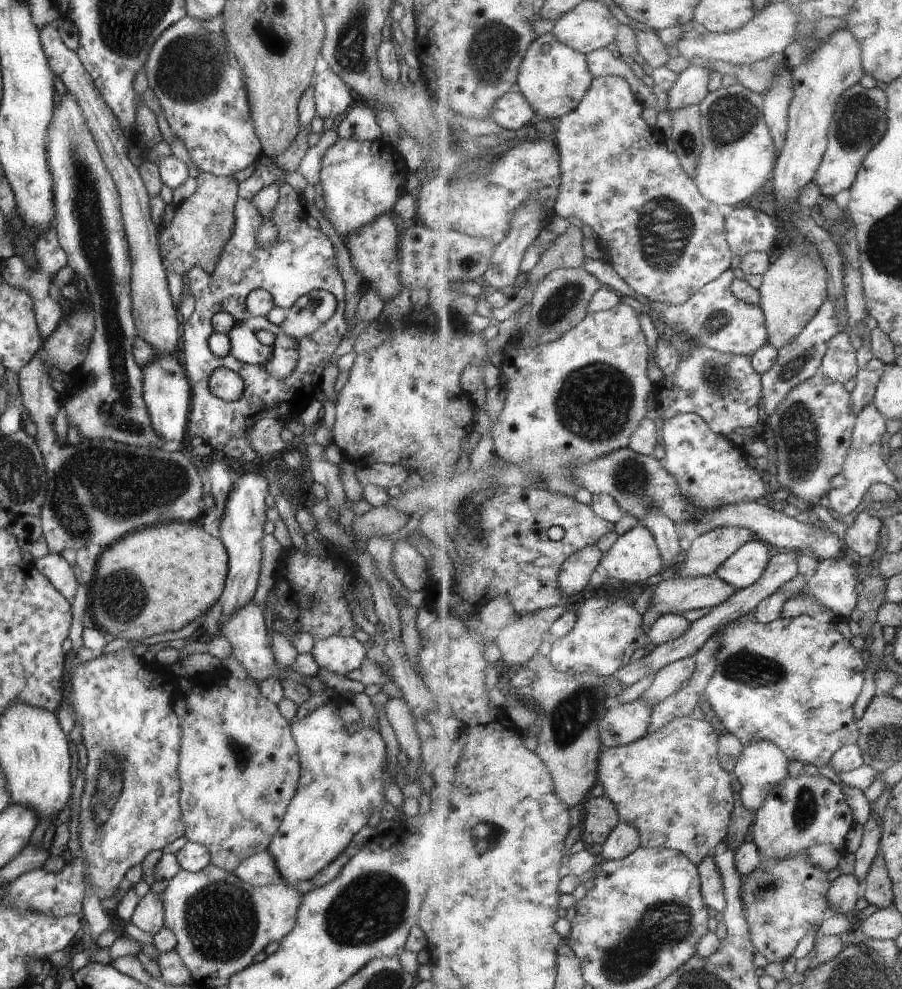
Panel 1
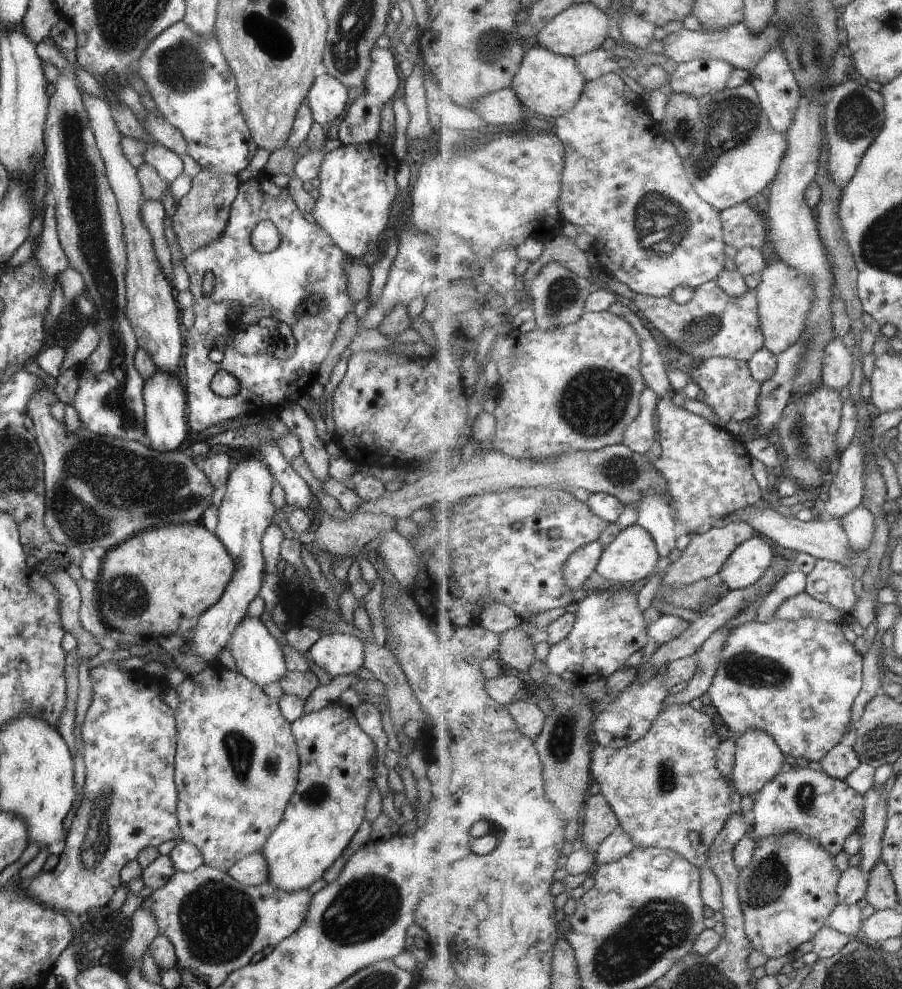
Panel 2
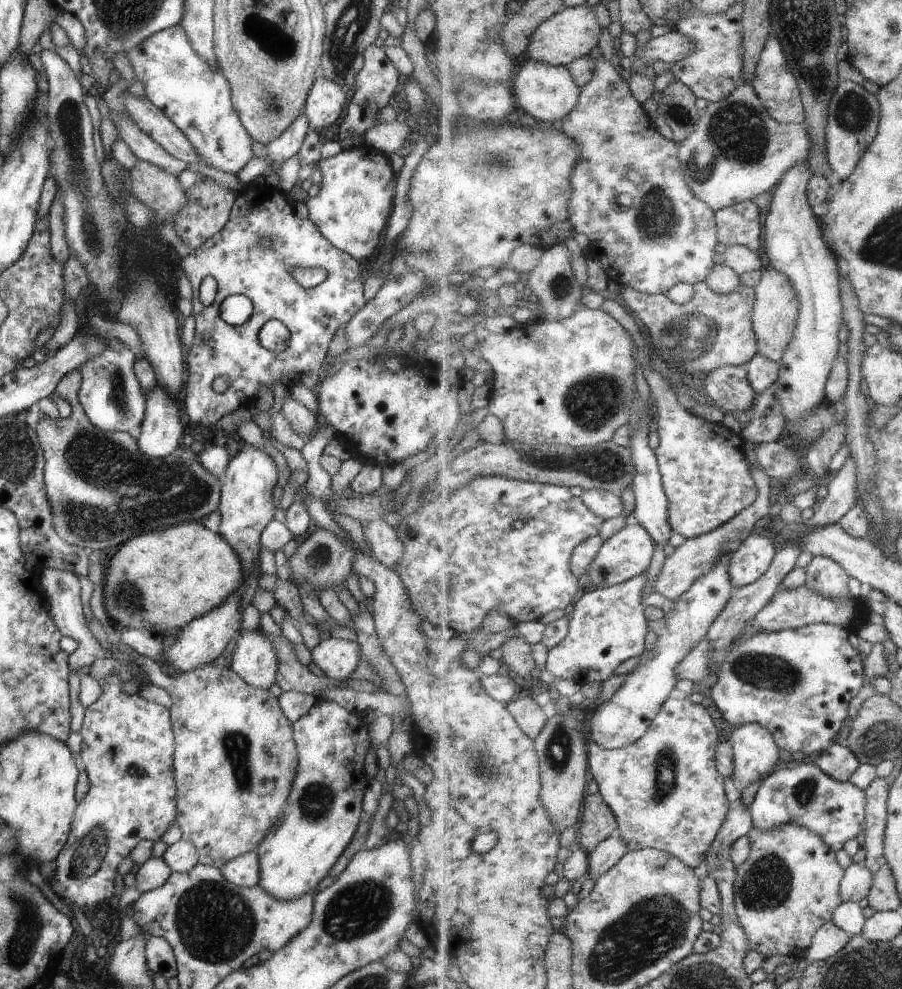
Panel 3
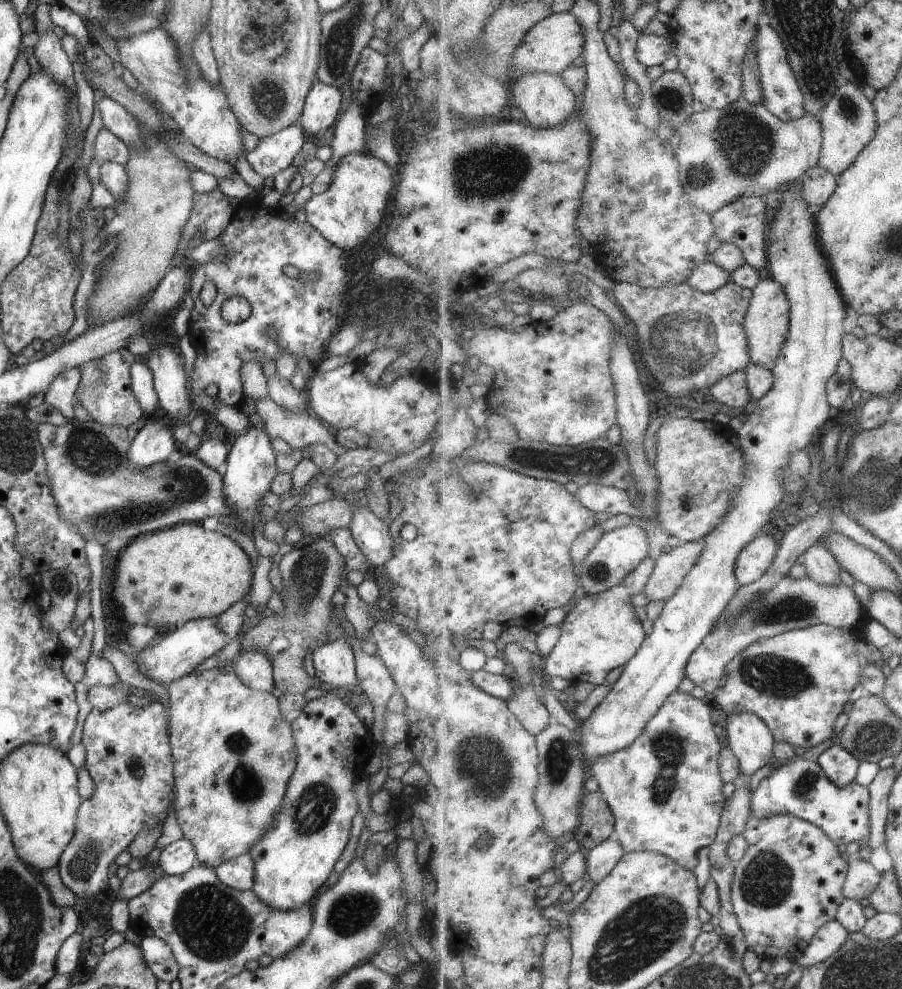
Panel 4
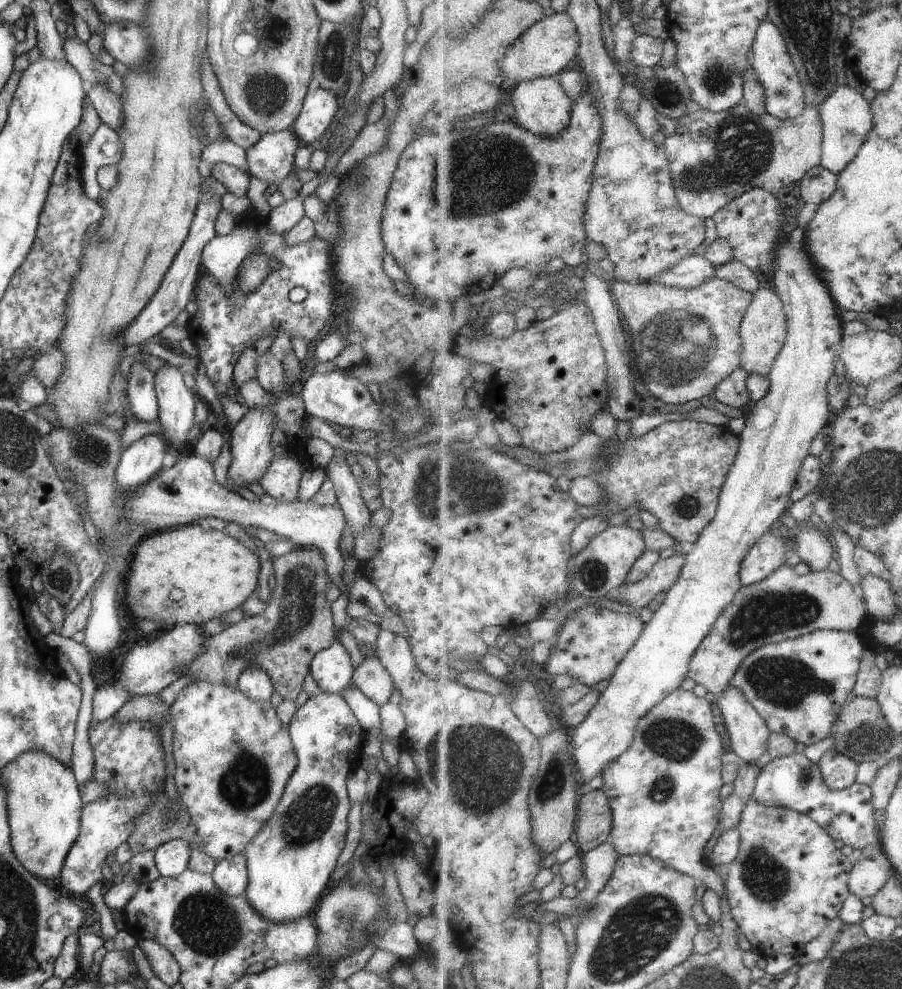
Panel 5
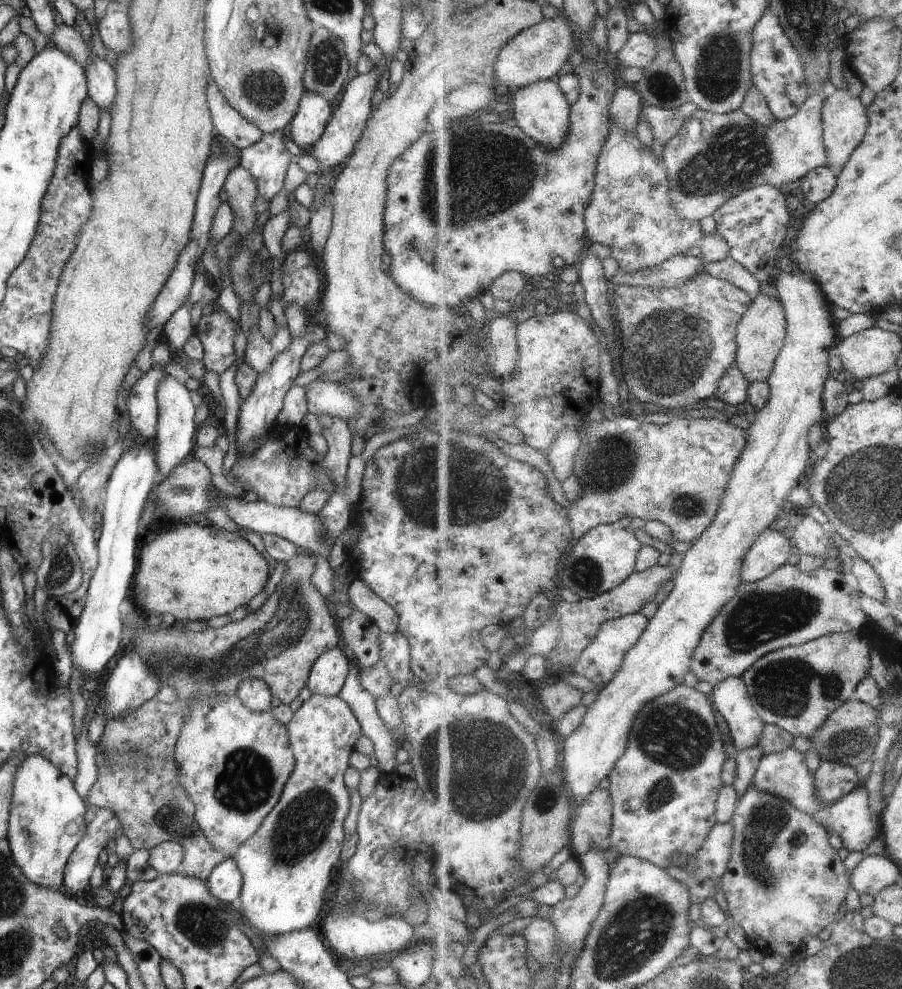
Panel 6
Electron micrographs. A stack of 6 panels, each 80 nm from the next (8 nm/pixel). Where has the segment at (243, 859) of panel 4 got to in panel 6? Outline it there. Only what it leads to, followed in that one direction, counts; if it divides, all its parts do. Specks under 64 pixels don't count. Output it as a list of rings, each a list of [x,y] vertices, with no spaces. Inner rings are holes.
[[[225,857],[216,867],[213,867],[206,885],[215,898],[224,903],[236,904],[241,890],[242,876],[234,858]]]

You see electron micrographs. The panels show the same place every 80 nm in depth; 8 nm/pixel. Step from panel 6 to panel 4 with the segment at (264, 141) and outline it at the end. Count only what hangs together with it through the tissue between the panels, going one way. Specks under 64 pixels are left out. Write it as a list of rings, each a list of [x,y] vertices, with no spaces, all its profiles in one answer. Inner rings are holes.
[[[298,121],[286,128],[265,136],[249,153],[244,156],[253,172],[266,179],[275,177],[288,166],[303,143],[307,141]]]

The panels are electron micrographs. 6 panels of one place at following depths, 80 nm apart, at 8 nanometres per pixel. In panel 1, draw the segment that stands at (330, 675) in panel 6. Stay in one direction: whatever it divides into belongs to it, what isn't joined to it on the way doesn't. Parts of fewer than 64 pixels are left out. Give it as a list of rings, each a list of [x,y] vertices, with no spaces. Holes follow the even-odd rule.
[[[331,635],[316,640],[310,653],[319,668],[343,676],[346,672],[359,668],[367,647],[353,636]]]

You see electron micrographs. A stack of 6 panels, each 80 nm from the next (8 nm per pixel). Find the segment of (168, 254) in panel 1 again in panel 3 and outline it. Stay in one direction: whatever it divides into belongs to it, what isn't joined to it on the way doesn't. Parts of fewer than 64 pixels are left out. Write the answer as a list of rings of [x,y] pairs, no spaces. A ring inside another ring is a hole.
[[[203,178],[201,182],[185,190],[185,206],[175,214],[172,222],[179,240],[189,249],[197,249],[197,246],[201,246],[227,223],[236,196],[237,194],[227,190],[225,186],[219,186],[211,178]]]

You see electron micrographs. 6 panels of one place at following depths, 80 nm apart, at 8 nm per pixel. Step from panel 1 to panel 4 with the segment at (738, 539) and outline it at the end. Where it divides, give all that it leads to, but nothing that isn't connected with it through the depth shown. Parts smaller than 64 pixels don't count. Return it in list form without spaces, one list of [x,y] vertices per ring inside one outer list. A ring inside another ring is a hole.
[[[705,539],[682,543],[656,561],[656,568],[643,595],[651,601],[669,601],[681,589],[685,576],[695,568],[705,550]]]

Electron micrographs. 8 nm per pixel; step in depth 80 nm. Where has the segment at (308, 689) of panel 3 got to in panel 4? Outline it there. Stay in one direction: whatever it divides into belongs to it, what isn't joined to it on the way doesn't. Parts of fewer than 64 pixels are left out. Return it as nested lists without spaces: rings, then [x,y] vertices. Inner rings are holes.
[[[316,538],[303,548],[292,548],[281,556],[277,570],[281,578],[283,615],[273,612],[267,618],[257,620],[253,628],[243,633],[240,646],[235,653],[259,650],[269,660],[272,668],[272,682],[281,694],[301,694],[318,684],[315,676],[307,676],[303,661],[307,652],[315,650],[328,639],[328,623],[332,606],[332,594],[337,591],[343,574],[343,556],[337,552],[330,538]]]

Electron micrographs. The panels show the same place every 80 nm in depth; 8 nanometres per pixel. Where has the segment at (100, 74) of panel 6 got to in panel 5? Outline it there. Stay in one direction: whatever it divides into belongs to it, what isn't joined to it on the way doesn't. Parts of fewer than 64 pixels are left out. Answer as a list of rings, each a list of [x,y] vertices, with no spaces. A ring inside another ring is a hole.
[[[86,87],[85,91],[100,122],[114,131],[119,129],[122,125],[122,102],[119,98],[103,87]]]

